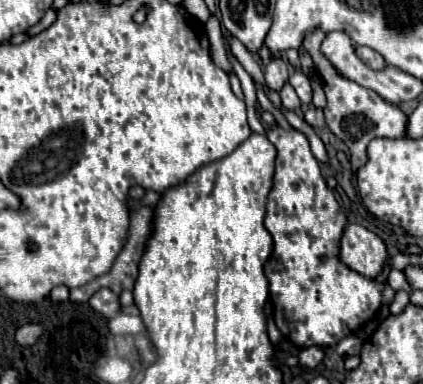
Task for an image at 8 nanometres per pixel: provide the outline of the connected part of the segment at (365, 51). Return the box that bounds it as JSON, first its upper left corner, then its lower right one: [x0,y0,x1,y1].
[357,46,385,70]

